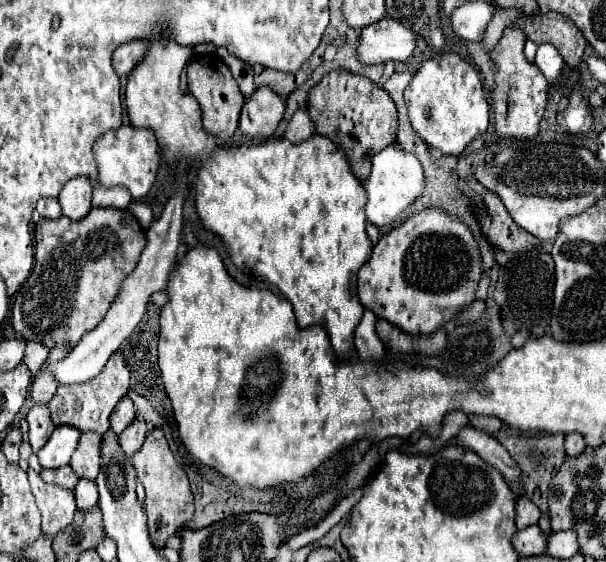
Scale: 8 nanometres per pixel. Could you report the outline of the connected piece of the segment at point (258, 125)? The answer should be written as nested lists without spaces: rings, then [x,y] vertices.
[[[259,87],[245,101],[239,117],[239,131],[255,141],[269,139],[283,119],[285,101],[269,87]]]

